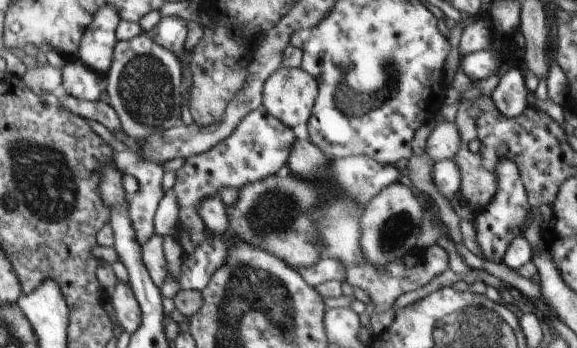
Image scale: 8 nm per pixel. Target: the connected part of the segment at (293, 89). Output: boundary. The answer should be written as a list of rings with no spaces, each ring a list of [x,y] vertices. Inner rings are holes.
[[[280,67],[264,83],[262,105],[288,128],[308,124],[318,92],[316,79],[302,68]]]

